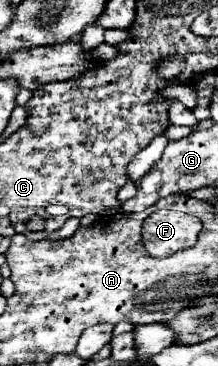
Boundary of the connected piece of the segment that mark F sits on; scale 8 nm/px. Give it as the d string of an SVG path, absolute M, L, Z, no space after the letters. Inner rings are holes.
M160 209L148 215L142 225L144 245L152 257L168 257L196 243L202 223L194 215Z

